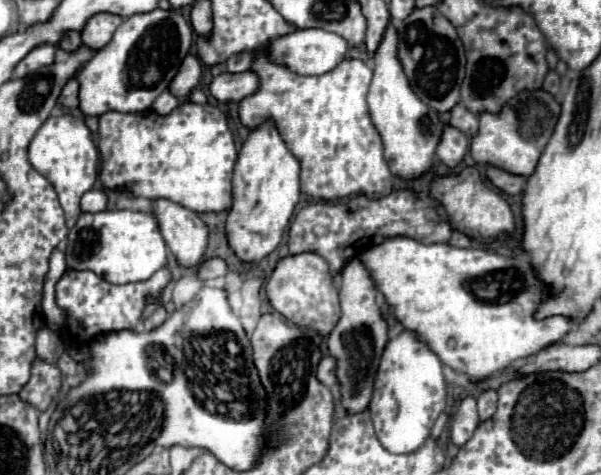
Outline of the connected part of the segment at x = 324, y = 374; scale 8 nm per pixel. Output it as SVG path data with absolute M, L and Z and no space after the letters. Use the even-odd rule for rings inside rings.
M323 356L317 364L317 380L323 382L325 386L335 386L337 384L337 378L333 374L333 366L335 366L333 356Z

